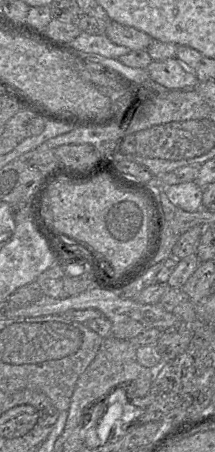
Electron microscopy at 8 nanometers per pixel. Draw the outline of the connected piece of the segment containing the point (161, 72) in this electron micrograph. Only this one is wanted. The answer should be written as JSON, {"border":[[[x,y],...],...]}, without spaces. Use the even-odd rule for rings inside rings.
{"border":[[[176,58],[152,61],[146,68],[156,83],[173,89],[192,89],[198,83],[196,76]]]}

